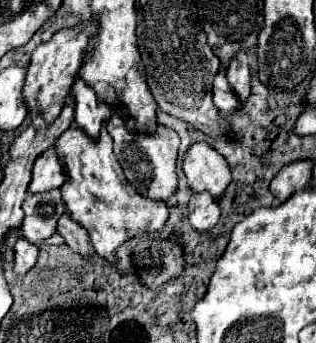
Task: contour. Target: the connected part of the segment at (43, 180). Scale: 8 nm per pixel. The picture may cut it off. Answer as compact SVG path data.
M50 147L34 163L28 193L36 195L36 193L44 193L48 189L58 189L64 183L64 177L66 177L64 169L54 153L54 147Z

